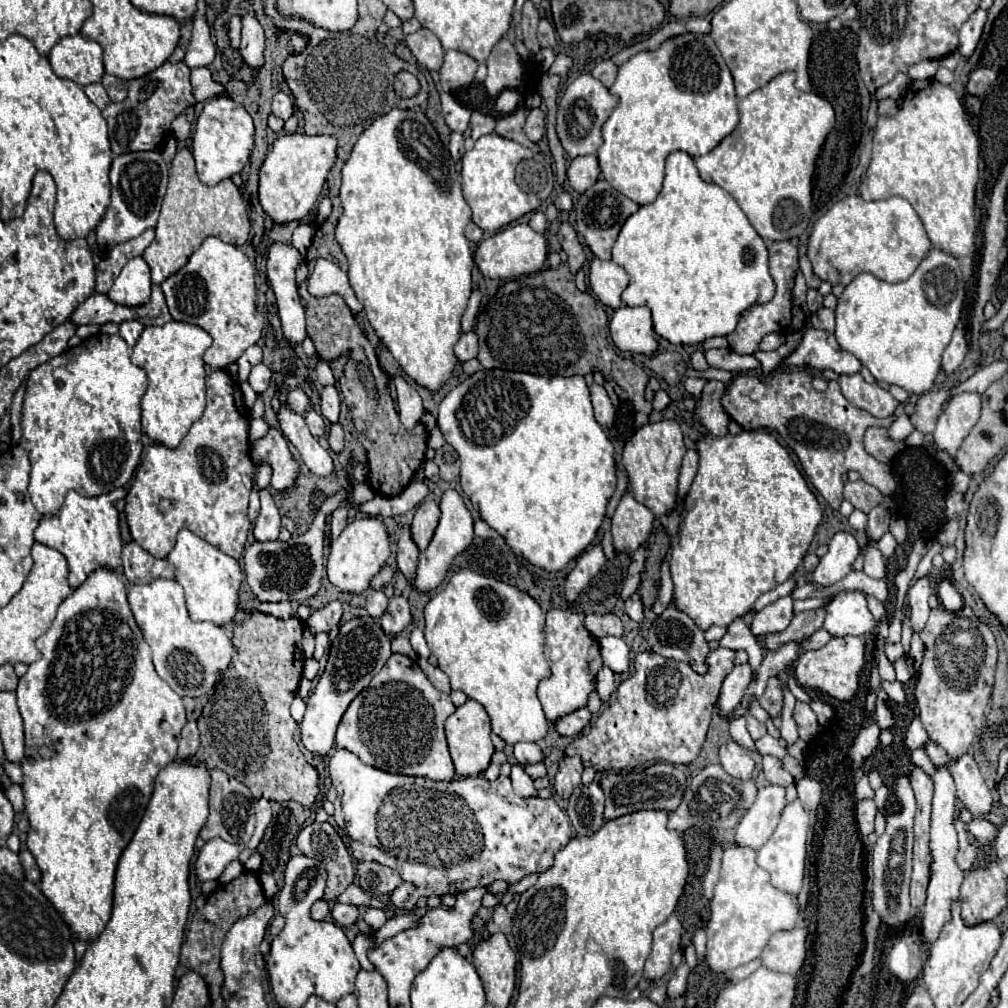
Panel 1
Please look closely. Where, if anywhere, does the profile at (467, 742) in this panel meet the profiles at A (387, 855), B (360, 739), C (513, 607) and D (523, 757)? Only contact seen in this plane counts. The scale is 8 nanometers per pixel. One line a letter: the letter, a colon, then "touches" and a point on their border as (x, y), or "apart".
A: touches (472, 776)
B: touches (446, 739)
C: touches (485, 710)
D: apart

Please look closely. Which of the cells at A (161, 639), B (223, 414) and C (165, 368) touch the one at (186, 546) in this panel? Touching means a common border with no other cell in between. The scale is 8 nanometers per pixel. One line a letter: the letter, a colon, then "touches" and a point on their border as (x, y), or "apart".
A: touches (187, 609)
B: touches (203, 540)
C: apart

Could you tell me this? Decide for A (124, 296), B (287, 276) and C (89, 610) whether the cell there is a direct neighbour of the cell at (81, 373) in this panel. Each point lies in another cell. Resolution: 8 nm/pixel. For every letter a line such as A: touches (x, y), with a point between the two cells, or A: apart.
A: apart
B: apart
C: apart

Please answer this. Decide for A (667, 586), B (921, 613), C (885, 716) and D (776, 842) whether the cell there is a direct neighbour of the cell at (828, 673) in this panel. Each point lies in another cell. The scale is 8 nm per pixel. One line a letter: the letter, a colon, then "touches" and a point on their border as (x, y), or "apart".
A: apart
B: apart
C: apart
D: apart

